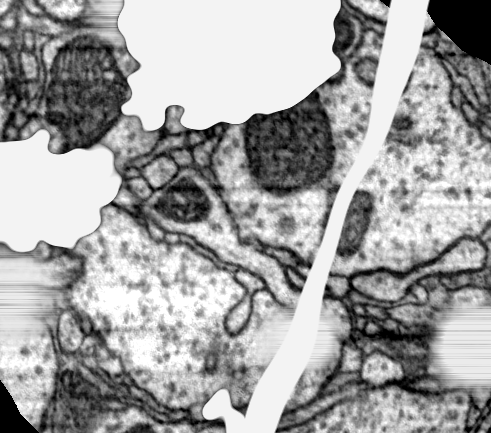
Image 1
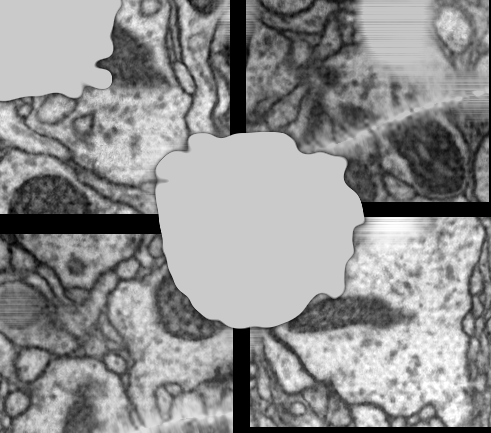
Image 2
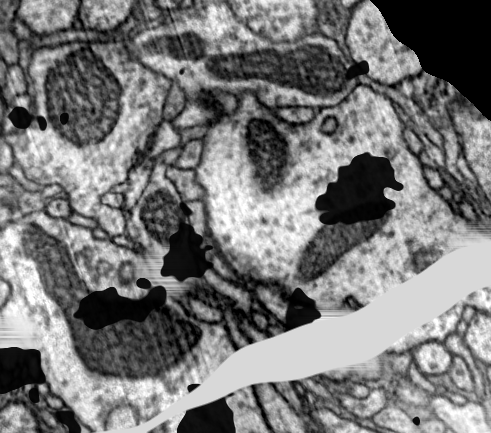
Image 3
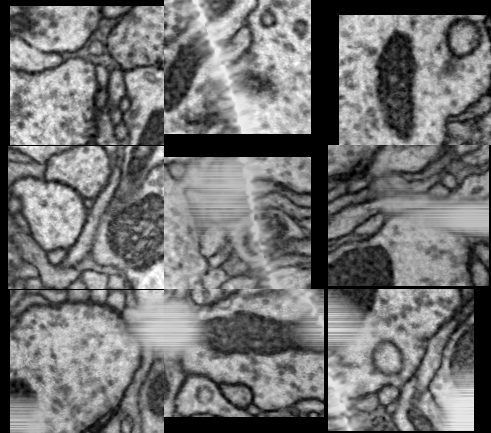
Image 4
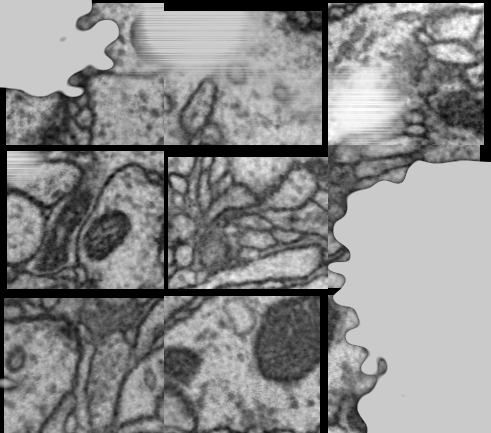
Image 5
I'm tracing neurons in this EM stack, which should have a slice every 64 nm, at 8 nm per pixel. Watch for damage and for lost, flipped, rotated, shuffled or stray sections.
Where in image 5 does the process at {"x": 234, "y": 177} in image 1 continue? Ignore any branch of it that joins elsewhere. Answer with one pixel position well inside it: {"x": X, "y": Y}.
{"x": 336, "y": 72}

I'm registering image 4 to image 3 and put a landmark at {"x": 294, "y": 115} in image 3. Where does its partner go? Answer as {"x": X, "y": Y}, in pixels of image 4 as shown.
{"x": 244, "y": 40}

